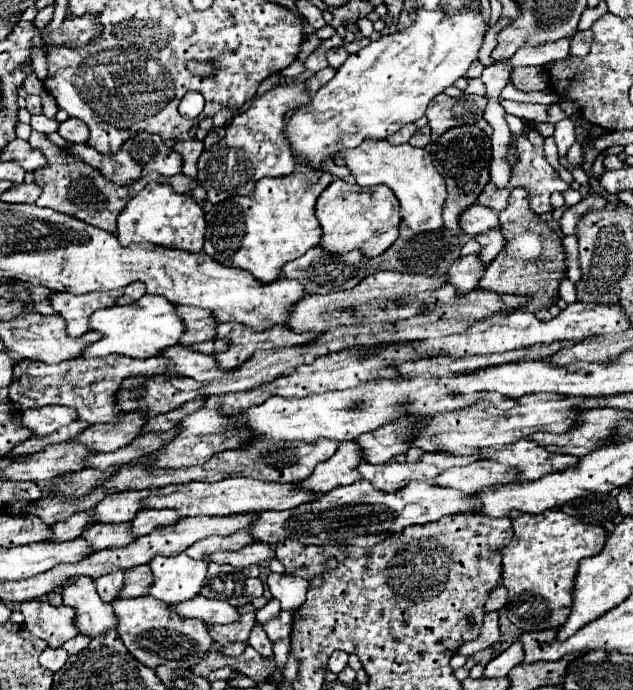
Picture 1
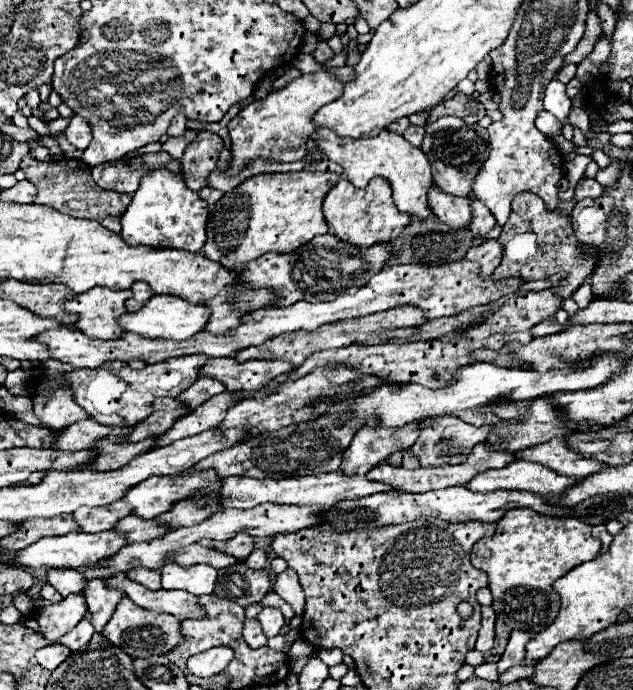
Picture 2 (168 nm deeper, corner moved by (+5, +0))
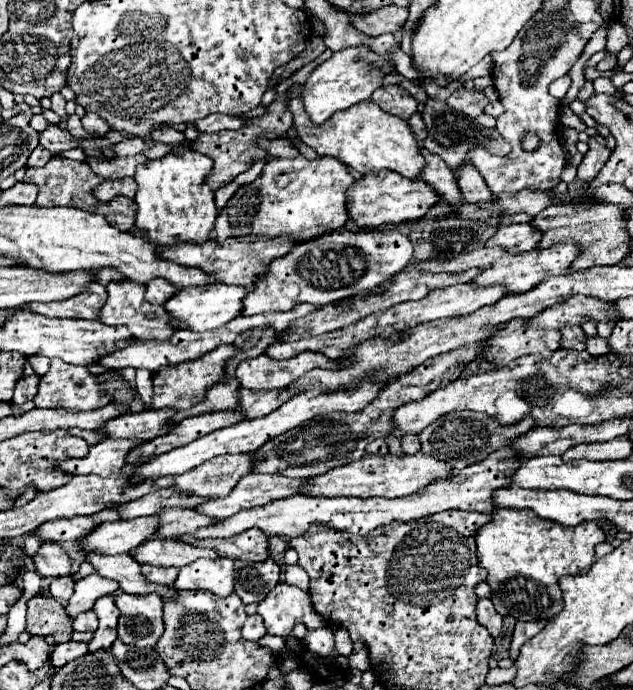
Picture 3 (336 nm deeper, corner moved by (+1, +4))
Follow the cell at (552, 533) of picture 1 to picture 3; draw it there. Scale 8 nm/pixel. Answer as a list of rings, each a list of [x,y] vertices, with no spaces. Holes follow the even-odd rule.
[[[498,509],[492,519],[476,531],[478,563],[488,571],[486,583],[492,589],[492,603],[500,615],[512,615],[516,621],[550,621],[564,607],[562,591],[558,587],[560,577],[578,575],[588,571],[594,563],[594,547],[606,541],[606,535],[598,523],[580,523],[578,527],[562,527],[550,519],[534,515],[530,509]]]

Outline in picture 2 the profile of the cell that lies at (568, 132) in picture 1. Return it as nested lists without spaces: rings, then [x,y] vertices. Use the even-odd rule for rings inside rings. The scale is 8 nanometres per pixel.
[[[552,79],[546,85],[546,93],[544,93],[544,109],[550,111],[558,119],[560,127],[564,127],[568,113],[572,109],[572,101],[566,97],[564,89],[566,89],[564,83],[560,83],[558,79]]]

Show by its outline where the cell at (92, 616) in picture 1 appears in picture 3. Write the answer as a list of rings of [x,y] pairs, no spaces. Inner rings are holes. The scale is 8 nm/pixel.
[[[44,541],[38,549],[38,553],[32,557],[36,571],[42,577],[66,577],[72,575],[72,563],[62,545]]]

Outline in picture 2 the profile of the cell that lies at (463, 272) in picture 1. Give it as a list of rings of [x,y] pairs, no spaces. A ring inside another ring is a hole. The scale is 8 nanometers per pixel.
[[[490,239],[490,241],[484,241],[482,245],[470,247],[464,259],[478,263],[480,265],[480,277],[486,279],[492,275],[494,267],[498,267],[498,263],[502,259],[502,247],[496,239]]]

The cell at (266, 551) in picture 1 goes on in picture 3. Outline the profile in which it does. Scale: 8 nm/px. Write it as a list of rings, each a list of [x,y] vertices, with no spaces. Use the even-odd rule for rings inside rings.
[[[160,537],[148,539],[136,551],[130,551],[130,555],[140,565],[154,565],[154,567],[184,567],[200,557],[208,557],[208,559],[218,557],[216,551],[212,549],[200,549],[182,543],[178,539],[160,539]]]

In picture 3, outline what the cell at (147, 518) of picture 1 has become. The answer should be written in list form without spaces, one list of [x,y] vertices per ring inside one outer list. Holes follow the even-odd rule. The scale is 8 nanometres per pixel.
[[[248,473],[240,479],[238,487],[228,497],[222,499],[208,499],[196,511],[216,519],[228,519],[238,511],[252,509],[258,505],[266,505],[276,499],[284,499],[296,495],[306,485],[306,479],[288,479],[284,475],[262,475],[262,473]]]

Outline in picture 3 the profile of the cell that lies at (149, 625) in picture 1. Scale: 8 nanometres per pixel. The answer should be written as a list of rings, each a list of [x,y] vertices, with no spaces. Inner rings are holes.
[[[120,591],[114,601],[120,609],[118,639],[126,645],[154,647],[164,631],[162,597],[158,593],[130,595]]]

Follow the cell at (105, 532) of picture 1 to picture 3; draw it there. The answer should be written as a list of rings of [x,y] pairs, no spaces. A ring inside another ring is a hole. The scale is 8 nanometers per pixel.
[[[166,509],[160,511],[160,529],[154,537],[160,539],[178,539],[184,533],[196,533],[200,527],[218,523],[214,517],[206,517],[194,509]]]

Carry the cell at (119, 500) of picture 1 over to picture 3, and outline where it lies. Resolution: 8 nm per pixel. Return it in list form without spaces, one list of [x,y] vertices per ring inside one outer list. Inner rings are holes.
[[[240,453],[240,455],[218,455],[192,471],[176,475],[176,489],[186,491],[190,495],[200,497],[226,497],[254,467],[254,463],[262,459],[256,453]]]

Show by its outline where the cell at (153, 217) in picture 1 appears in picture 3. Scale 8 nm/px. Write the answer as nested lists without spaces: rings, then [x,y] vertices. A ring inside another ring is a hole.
[[[186,147],[180,153],[166,153],[160,159],[148,159],[136,167],[134,179],[138,183],[136,227],[142,229],[156,245],[170,243],[204,243],[210,237],[218,207],[214,205],[214,191],[206,185],[214,161],[206,155]]]

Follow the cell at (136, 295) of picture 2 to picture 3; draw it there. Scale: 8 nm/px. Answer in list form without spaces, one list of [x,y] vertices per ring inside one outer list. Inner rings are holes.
[[[154,279],[146,287],[148,287],[146,289],[146,301],[154,303],[154,305],[164,305],[172,295],[178,293],[178,287],[174,287],[166,279]]]

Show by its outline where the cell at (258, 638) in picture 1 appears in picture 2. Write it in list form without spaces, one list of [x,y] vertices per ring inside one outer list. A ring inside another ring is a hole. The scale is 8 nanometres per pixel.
[[[246,619],[244,623],[244,631],[242,631],[246,643],[252,647],[252,649],[258,649],[258,647],[264,647],[266,645],[266,635],[262,633],[262,627],[258,623],[258,619]]]

